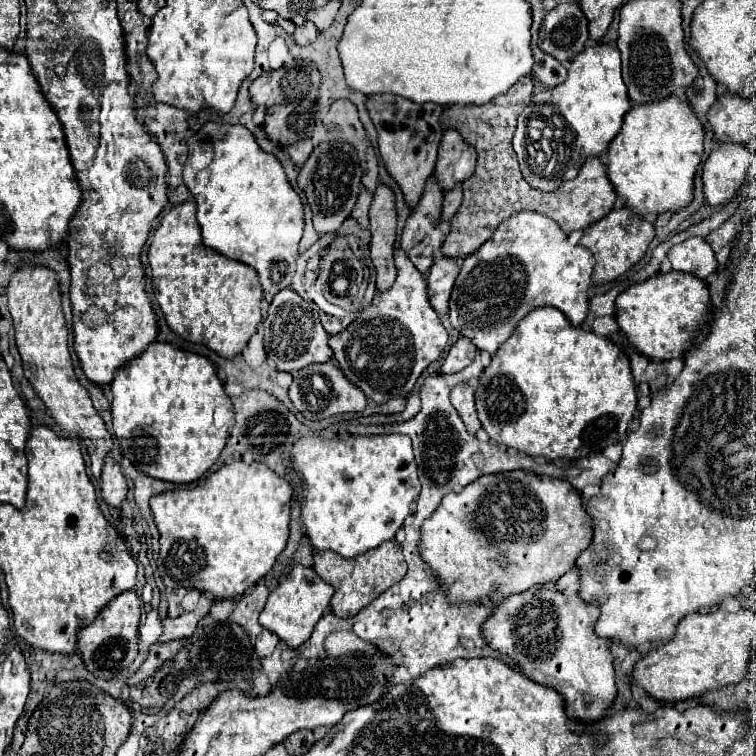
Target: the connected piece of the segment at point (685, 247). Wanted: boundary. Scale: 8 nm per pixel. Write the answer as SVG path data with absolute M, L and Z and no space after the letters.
M688 238L672 246L668 252L668 260L672 262L672 270L694 274L702 280L706 280L706 276L716 272L718 268L714 250L704 238Z

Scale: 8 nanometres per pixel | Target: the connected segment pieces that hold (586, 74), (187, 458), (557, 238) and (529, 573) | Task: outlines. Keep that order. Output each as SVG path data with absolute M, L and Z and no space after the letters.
M606 44L584 48L570 62L566 80L534 94L530 106L518 116L514 152L524 180L532 188L554 192L564 182L576 178L586 158L600 156L608 148L612 138L620 132L630 106L622 82L620 52Z
M152 342L138 358L118 370L110 388L114 396L114 434L120 440L122 454L132 462L136 470L158 480L190 484L202 478L218 460L234 418L232 402L226 396L224 384L218 380L216 368L208 358L178 350L170 344Z
M518 212L504 220L492 238L468 256L450 298L450 322L478 350L494 354L518 322L540 306L558 308L572 326L582 326L588 314L588 290L594 256L584 246L572 246L560 226L538 212Z
M512 470L486 474L464 486L460 492L446 494L436 512L422 524L420 556L436 572L450 600L480 602L482 596L486 596L496 602L536 584L556 582L576 564L576 558L588 548L590 540L590 516L582 504L580 492L574 486L560 478Z

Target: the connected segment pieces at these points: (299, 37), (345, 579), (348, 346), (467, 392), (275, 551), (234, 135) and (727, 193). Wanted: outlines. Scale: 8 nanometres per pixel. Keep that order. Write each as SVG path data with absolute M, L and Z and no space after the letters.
M310 22L298 26L298 28L292 32L292 38L294 38L294 42L296 42L298 46L306 46L306 44L314 42L316 36L318 36L318 30L316 30L314 24L310 24Z
M388 540L382 546L368 550L366 554L360 554L360 562L356 558L342 558L340 554L334 552L316 552L314 570L326 584L334 588L334 596L330 598L332 612L340 618L350 618L358 614L362 608L366 608L378 594L398 584L404 578L408 566L400 546L394 540Z
M396 250L394 264L398 270L394 286L386 292L378 292L372 304L366 306L344 332L328 340L334 354L332 358L338 362L342 374L376 404L384 404L390 398L406 398L422 370L438 360L448 342L448 334L428 302L422 274L402 250Z
M458 384L450 392L450 402L458 410L466 430L470 434L476 434L480 430L480 420L478 420L476 406L474 406L474 390L468 384Z
M242 460L224 464L212 472L204 484L154 496L150 500L150 508L160 532L160 558L164 560L168 576L178 586L210 592L216 600L242 596L268 574L280 552L286 548L290 498L292 486L284 478L260 462L246 466Z
M208 122L196 136L190 138L188 148L190 156L184 164L182 176L198 206L196 216L202 228L202 242L226 258L252 266L260 276L264 292L278 294L280 290L288 288L296 270L298 242L304 230L304 208L300 196L288 184L280 162L272 154L262 152L256 138L244 126L234 124Z
M720 144L704 162L702 182L710 206L726 204L746 178L752 154L742 144Z

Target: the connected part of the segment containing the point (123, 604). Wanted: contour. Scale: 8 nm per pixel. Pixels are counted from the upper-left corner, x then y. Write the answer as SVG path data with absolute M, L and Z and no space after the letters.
M134 590L120 592L102 612L94 618L92 624L78 630L78 652L84 658L86 668L104 680L116 678L118 670L130 666L138 654L138 622L140 622L140 600Z

